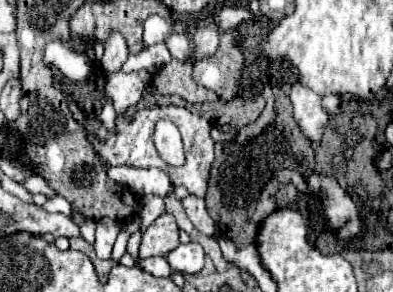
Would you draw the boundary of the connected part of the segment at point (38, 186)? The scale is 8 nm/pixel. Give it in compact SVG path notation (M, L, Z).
M32 175L32 177L28 177L24 183L22 183L28 191L32 191L32 193L44 193L46 197L56 197L58 193L40 177L40 175Z

